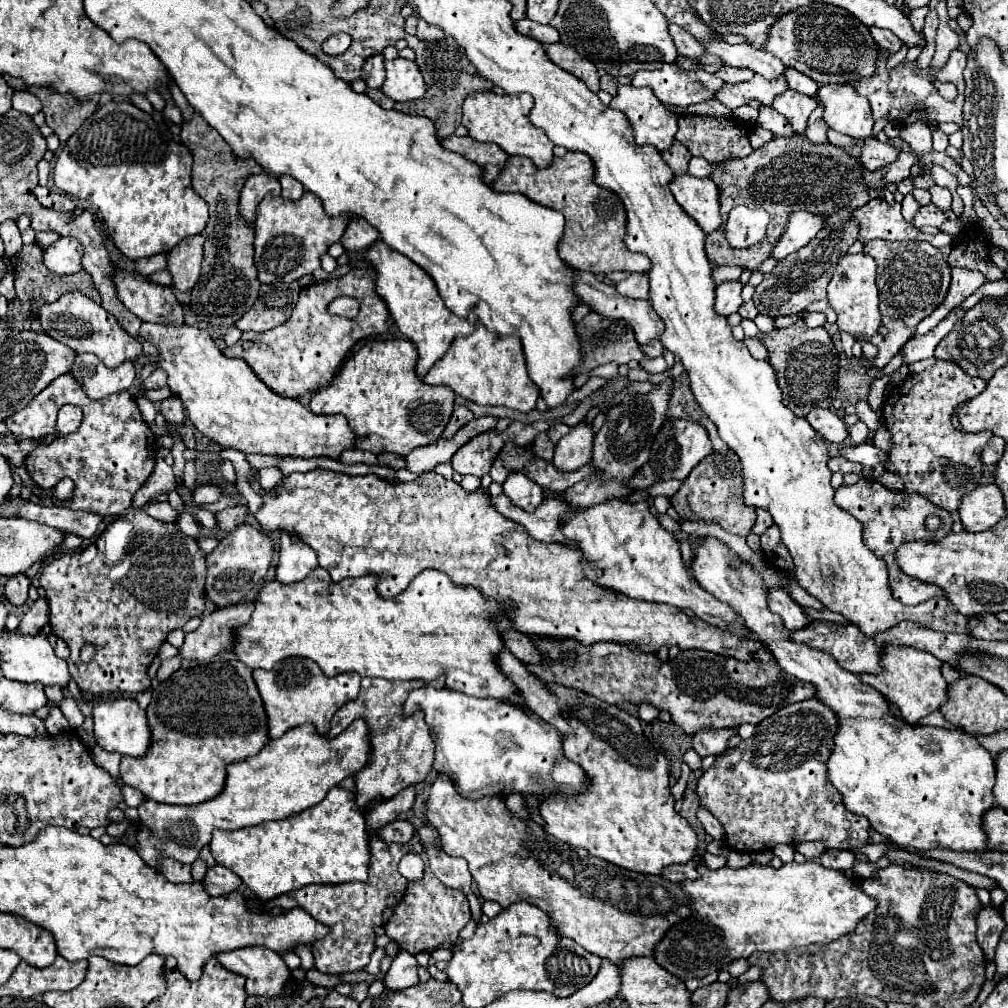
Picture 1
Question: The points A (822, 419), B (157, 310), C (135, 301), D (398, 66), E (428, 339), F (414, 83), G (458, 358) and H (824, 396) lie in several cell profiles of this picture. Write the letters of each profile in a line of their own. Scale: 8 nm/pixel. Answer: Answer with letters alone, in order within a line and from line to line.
A
B C
D F
E
G
H

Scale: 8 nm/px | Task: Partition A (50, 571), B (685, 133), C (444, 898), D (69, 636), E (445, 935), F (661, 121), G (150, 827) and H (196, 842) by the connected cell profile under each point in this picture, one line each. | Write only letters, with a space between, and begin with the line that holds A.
A D
B
C E
F
G H

